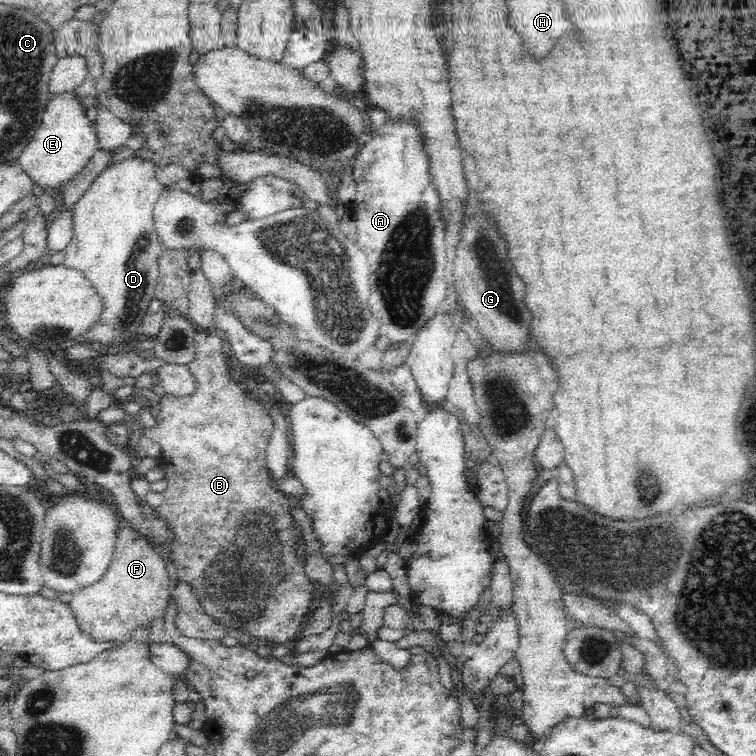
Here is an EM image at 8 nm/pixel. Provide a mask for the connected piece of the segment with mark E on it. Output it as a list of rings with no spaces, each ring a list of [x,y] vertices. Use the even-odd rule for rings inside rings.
[[[62,92],[50,94],[40,125],[25,144],[17,162],[36,184],[37,192],[48,187],[62,188],[88,164],[99,150],[98,136],[78,94]]]

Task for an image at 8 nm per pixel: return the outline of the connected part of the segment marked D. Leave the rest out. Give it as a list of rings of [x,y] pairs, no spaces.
[[[126,158],[118,164],[106,166],[80,199],[71,208],[72,239],[66,246],[63,265],[83,272],[92,285],[103,296],[104,312],[95,326],[80,336],[80,342],[100,342],[102,351],[115,351],[117,348],[134,347],[141,337],[136,333],[142,317],[145,315],[149,302],[155,297],[156,279],[159,273],[158,257],[163,251],[159,235],[154,226],[153,208],[161,195],[164,186],[155,176],[157,166],[150,160]]]

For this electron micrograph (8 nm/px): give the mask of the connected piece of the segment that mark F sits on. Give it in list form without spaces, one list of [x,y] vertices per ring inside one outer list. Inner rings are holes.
[[[124,526],[118,532],[115,551],[110,567],[104,576],[94,584],[84,586],[80,590],[72,591],[72,602],[69,606],[84,633],[87,633],[94,641],[100,643],[115,643],[129,637],[138,626],[150,627],[153,631],[158,630],[164,622],[165,609],[171,598],[170,578],[164,558],[152,549],[139,532]]]

